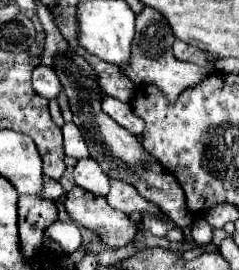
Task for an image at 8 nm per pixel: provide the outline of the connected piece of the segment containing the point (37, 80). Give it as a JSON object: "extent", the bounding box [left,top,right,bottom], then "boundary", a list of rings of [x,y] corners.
{"extent":[33,64,63,100],"boundary":[[[43,64],[33,72],[33,88],[39,96],[45,96],[49,100],[57,98],[59,92],[63,90],[55,70],[51,66],[43,66]]]}

